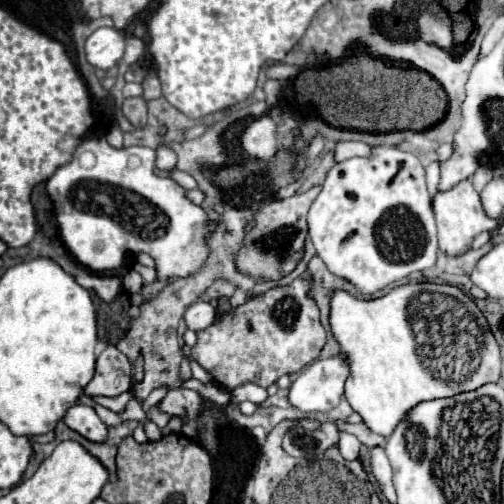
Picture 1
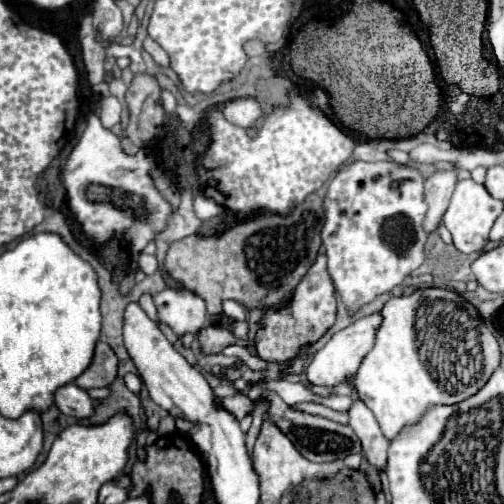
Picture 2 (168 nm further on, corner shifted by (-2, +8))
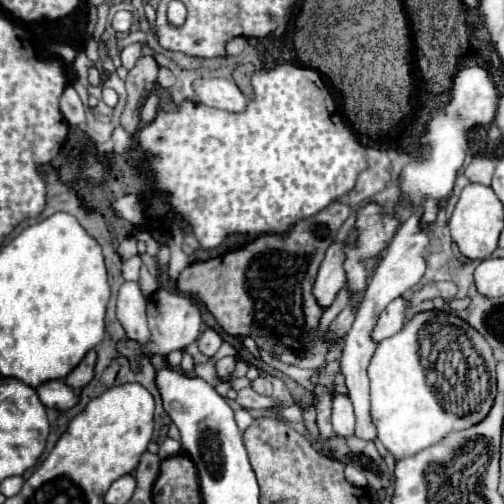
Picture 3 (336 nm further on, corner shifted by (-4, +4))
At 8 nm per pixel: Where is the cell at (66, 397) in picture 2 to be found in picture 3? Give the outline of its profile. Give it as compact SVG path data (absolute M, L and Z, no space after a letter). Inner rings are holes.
M60 380L46 382L46 384L38 386L36 392L38 392L42 404L48 408L52 406L58 410L70 410L78 404L78 396L74 394L74 390L66 382L60 382Z

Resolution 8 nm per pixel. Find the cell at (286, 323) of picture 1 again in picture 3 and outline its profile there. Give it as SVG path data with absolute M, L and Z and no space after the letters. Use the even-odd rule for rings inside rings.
M334 242L328 248L328 252L326 252L322 264L320 264L312 294L316 296L316 300L322 308L328 308L334 302L336 294L342 290L342 286L346 282L344 272L342 272L342 260L344 260L342 248L344 248L342 244Z

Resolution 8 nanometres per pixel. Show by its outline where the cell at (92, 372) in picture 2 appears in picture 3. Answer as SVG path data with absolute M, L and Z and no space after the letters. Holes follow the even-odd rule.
M90 350L84 360L66 376L66 384L72 388L84 388L94 378L94 366L96 366L96 350Z

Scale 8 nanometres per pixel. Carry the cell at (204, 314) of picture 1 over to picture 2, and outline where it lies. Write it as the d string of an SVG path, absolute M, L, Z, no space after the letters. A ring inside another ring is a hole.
M166 288L162 292L158 292L154 296L154 304L158 308L158 322L170 326L174 330L174 334L180 338L184 334L196 334L200 328L206 326L208 322L208 314L206 314L206 304L200 296L196 296L190 290L174 290L174 288Z

